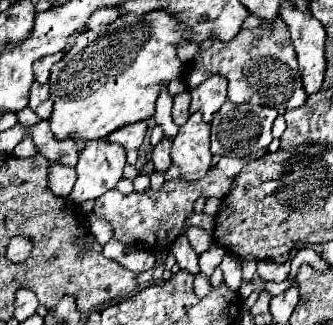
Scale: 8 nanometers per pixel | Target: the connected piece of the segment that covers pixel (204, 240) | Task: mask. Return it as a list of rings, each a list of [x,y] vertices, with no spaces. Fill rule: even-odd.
[[[259,150],[247,158],[221,158],[219,164],[209,170],[209,174],[205,178],[201,178],[199,182],[187,182],[179,176],[179,170],[175,166],[171,166],[165,174],[165,186],[161,192],[145,192],[145,194],[129,194],[129,196],[123,196],[119,190],[109,190],[105,192],[103,196],[99,196],[95,200],[95,208],[93,208],[93,214],[99,216],[99,218],[105,218],[107,222],[111,222],[111,226],[115,228],[115,236],[117,240],[125,242],[125,244],[135,244],[139,242],[139,246],[143,246],[145,250],[151,250],[151,252],[157,252],[157,250],[165,250],[173,244],[173,240],[181,234],[187,234],[193,250],[197,254],[203,254],[205,250],[209,250],[211,242],[213,242],[213,236],[211,232],[207,230],[201,230],[201,228],[189,228],[185,230],[183,224],[187,220],[187,216],[193,212],[193,204],[197,198],[209,198],[209,196],[217,196],[217,198],[223,198],[225,192],[227,192],[227,186],[231,184],[231,180],[235,178],[235,174],[239,174],[239,170],[251,162],[251,160],[257,160],[261,158],[263,154],[267,154],[269,150]]]

